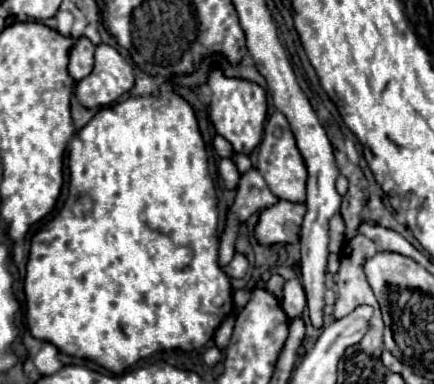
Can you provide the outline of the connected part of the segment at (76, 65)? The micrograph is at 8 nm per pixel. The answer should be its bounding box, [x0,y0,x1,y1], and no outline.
[69,37,95,81]

